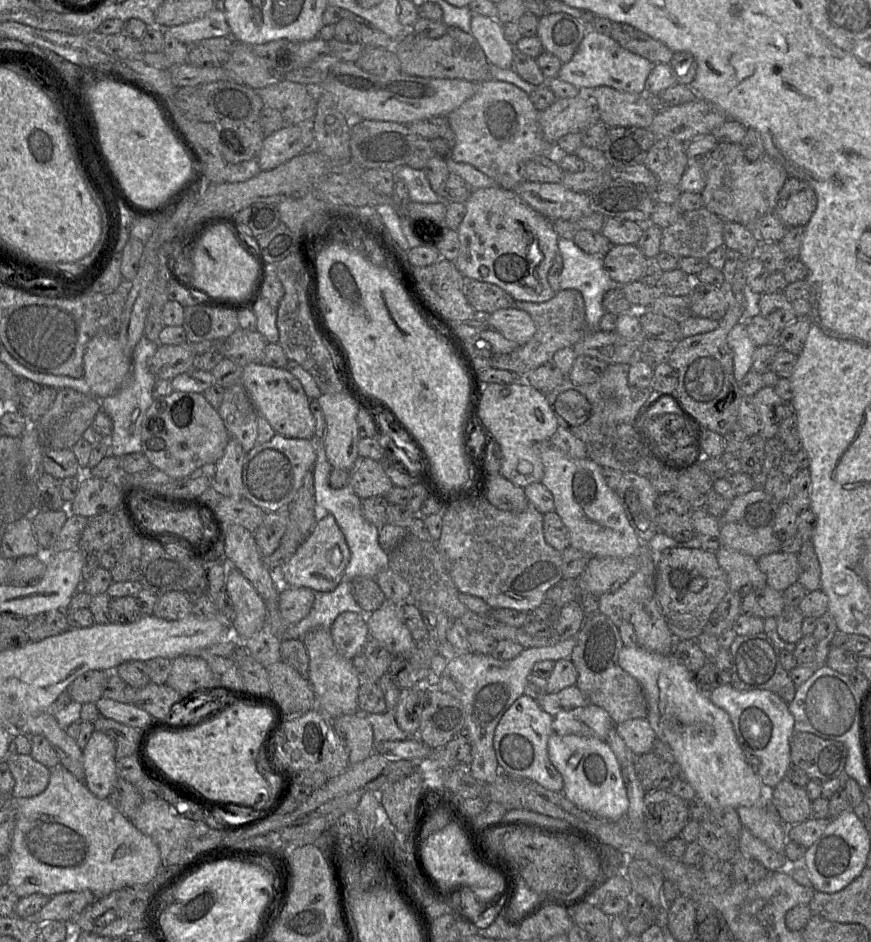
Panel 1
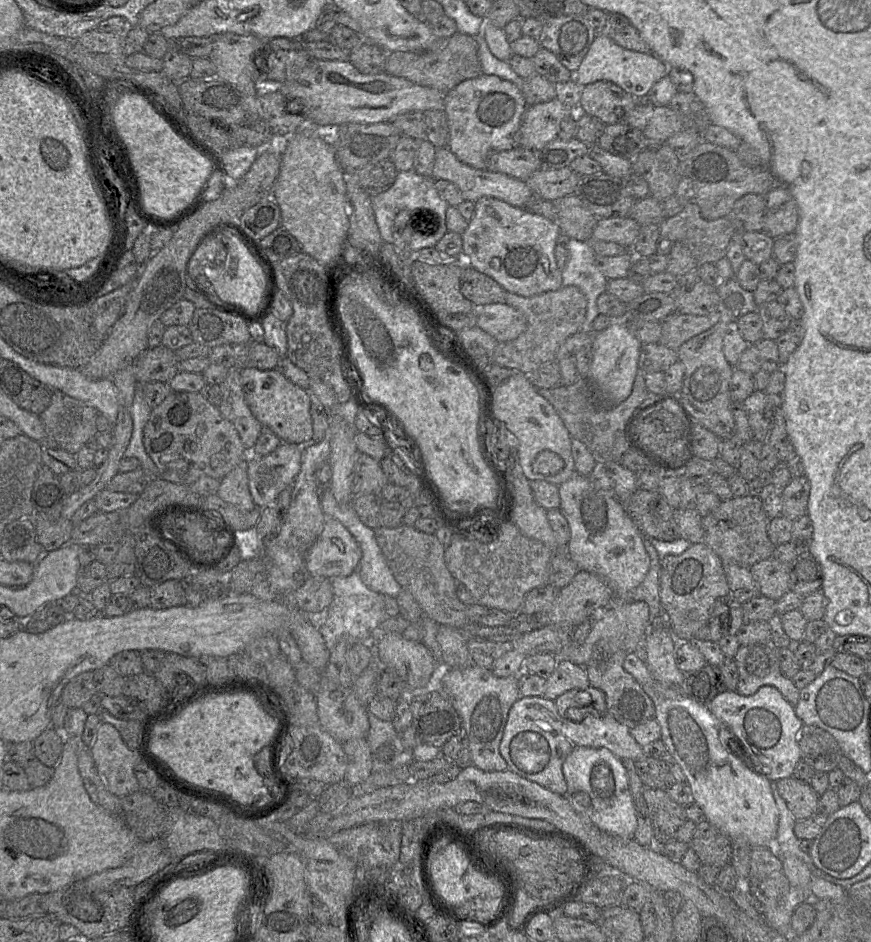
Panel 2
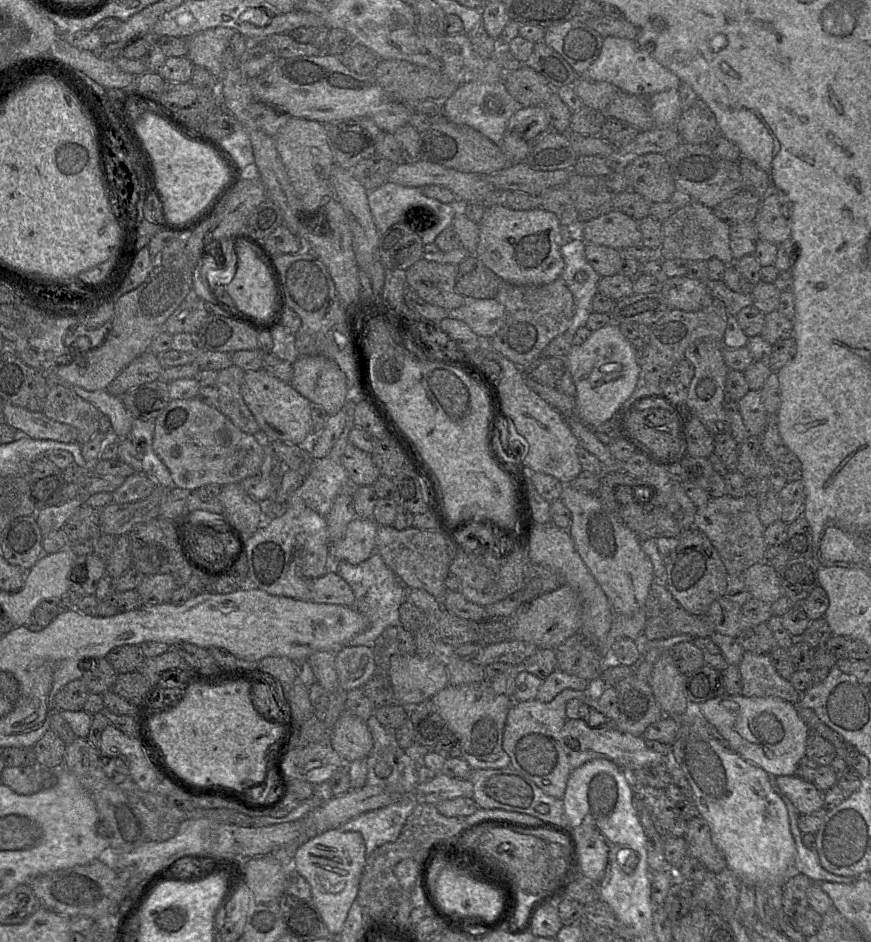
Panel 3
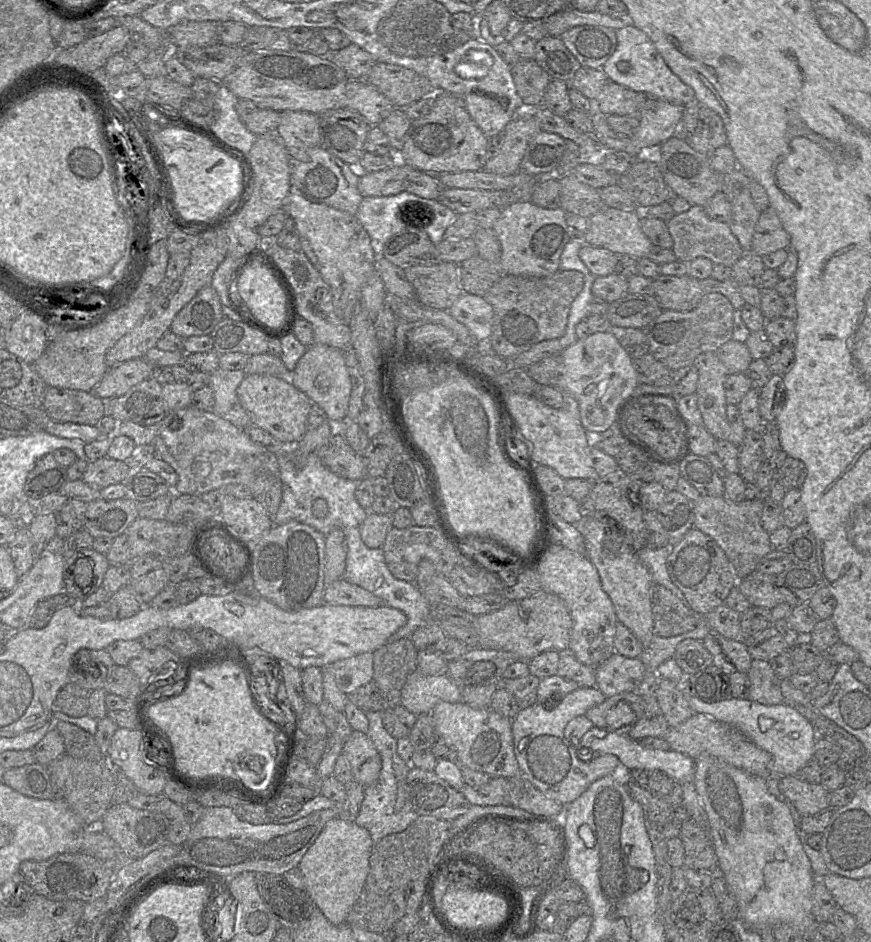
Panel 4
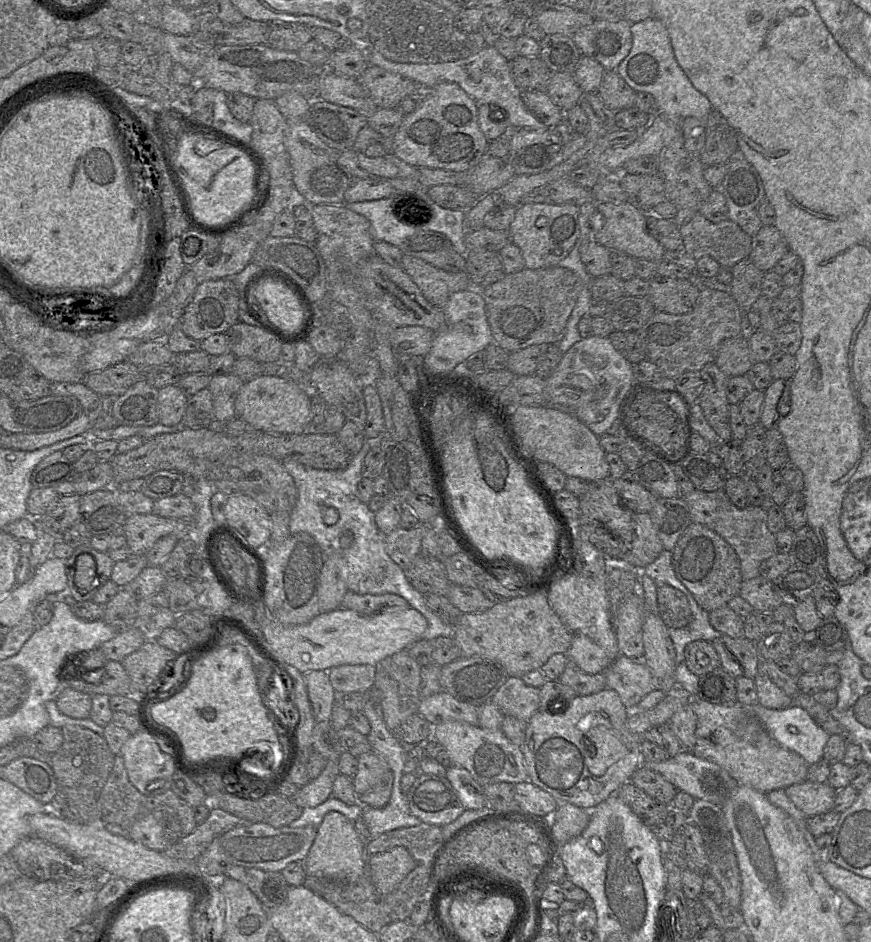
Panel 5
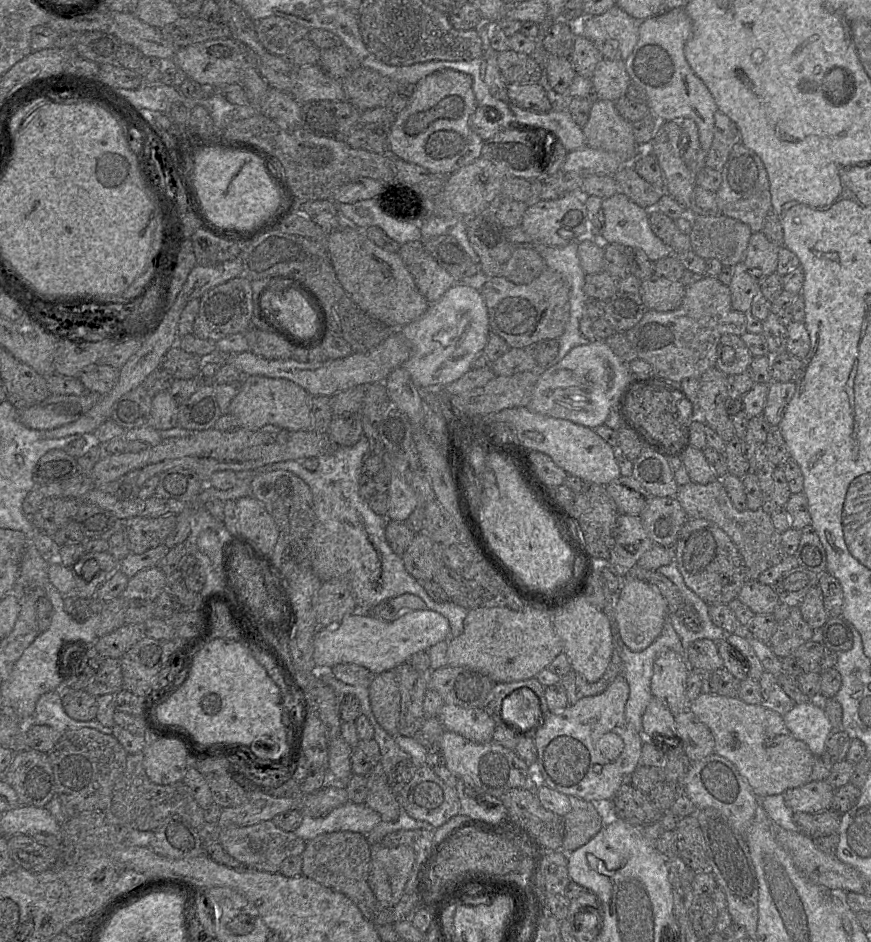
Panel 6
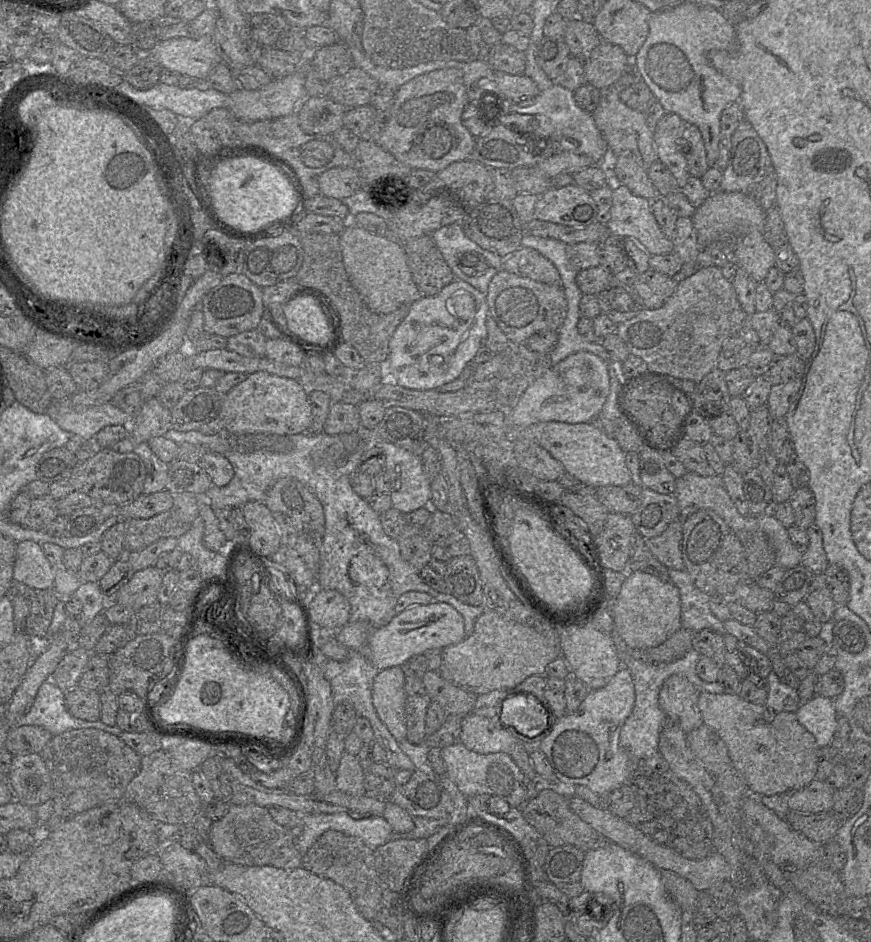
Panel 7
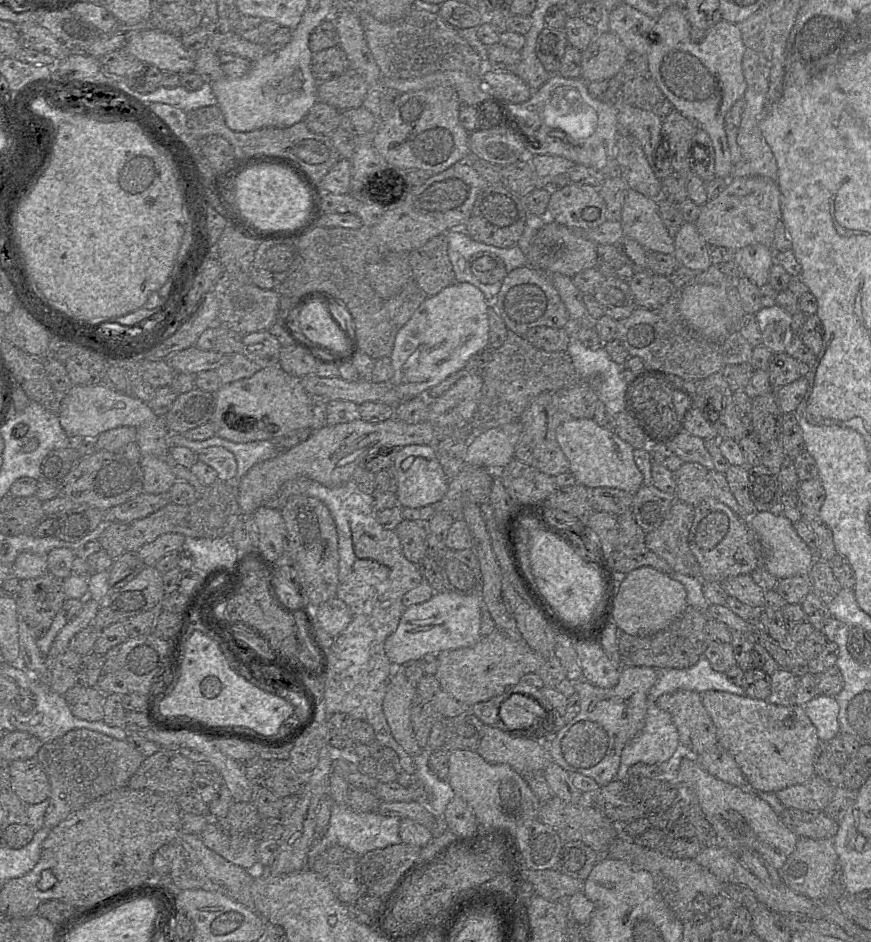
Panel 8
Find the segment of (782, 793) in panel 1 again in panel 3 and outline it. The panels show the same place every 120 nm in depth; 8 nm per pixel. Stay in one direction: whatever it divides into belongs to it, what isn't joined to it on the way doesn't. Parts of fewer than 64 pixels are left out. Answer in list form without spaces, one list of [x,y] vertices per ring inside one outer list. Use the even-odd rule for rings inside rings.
[[[793,775],[778,776],[777,784],[800,815],[808,815],[823,808],[824,792],[814,783]]]

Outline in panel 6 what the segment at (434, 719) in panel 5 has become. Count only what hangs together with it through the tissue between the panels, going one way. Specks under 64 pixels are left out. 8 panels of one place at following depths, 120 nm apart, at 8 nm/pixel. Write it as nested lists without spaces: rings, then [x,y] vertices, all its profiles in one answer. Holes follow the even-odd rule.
[[[444,703],[437,717],[447,731],[457,733],[474,743],[493,741],[496,723],[482,708],[462,708]]]

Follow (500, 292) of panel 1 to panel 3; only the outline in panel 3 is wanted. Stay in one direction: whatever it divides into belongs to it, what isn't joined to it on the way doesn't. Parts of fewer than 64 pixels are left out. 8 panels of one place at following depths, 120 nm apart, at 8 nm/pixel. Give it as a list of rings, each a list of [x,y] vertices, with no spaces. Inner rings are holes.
[[[475,255],[458,265],[456,290],[467,301],[494,299],[504,281]]]

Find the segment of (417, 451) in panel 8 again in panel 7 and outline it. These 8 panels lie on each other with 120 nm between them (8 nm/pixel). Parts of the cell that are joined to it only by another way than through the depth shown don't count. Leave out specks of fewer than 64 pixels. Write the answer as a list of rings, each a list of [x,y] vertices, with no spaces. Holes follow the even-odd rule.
[[[379,439],[376,446],[380,446],[385,454],[385,470],[392,481],[389,493],[392,507],[402,513],[408,513],[424,506],[430,506],[431,480],[426,475],[421,456]]]

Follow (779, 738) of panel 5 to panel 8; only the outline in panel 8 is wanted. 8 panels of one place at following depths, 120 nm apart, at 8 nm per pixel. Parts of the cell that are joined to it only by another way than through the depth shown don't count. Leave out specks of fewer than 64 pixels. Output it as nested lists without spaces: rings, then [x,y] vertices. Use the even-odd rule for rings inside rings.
[[[818,695],[803,707],[817,729],[820,743],[829,743],[839,736],[839,704],[834,696]]]

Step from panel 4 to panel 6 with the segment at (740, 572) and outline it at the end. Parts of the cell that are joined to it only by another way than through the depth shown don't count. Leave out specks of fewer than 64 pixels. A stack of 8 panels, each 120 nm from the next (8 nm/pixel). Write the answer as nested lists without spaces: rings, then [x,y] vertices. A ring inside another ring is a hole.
[[[722,479],[707,484],[689,482],[679,486],[676,499],[688,518],[700,518],[716,524],[733,541],[744,559],[747,580],[758,580],[767,569],[779,564],[785,557],[781,533],[775,528],[771,514],[763,509],[740,511],[736,509],[723,485]]]

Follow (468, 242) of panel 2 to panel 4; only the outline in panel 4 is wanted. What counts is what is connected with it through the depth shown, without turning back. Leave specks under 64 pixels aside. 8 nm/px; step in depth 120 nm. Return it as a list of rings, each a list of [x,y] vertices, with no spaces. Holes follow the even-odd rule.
[[[531,201],[513,203],[502,208],[492,230],[501,245],[499,269],[502,274],[546,277],[560,270],[560,258],[569,241],[566,212],[561,207],[547,209]]]

